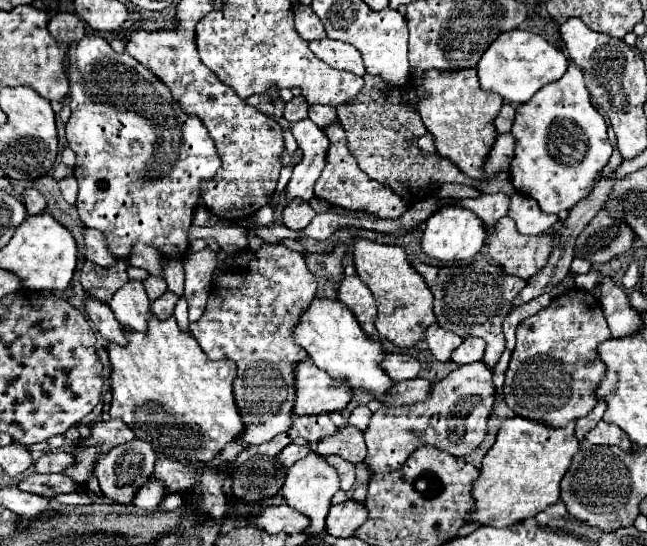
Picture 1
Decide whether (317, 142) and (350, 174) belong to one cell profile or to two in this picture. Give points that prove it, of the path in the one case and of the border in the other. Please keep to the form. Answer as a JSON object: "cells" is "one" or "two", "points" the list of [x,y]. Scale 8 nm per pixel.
{"cells":"two","points":[[315,196],[314,187],[326,166],[327,148],[330,146],[330,140],[324,129]]}

